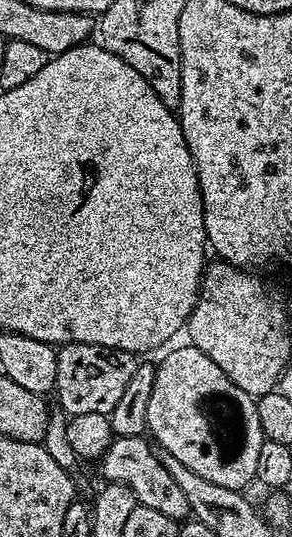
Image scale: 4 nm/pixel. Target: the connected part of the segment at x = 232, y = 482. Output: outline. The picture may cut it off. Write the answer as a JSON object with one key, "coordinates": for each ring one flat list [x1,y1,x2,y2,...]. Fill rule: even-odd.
{"coordinates":[[184,346,184,347,185,348,177,348,174,350,174,352,167,353,166,356,162,358,161,364,158,363,156,365,157,374,156,374,155,386,153,387,153,390,151,392,150,406,148,406,147,408,147,416,146,416,148,431,151,434,153,431,154,437,152,436,152,439,156,441,156,443,160,445,162,449,164,449,163,447,165,447,164,451,168,453,168,455,174,456,175,458,179,458,179,462,183,462,183,466,187,466,187,470,195,470,195,474,199,474,199,478,207,478,207,482,215,482,218,486,227,486,228,488,235,488,238,490,248,489,247,487,248,484,250,483,252,485,254,481,256,481,257,471,259,470,259,450,263,450,263,442,265,441,265,435,263,434,263,426,259,426,259,410,257,409,256,399,254,399,254,397,252,396,248,396,248,394,245,393,243,390,239,390,239,386,235,386,235,382,231,382,231,378,227,378,227,374,223,374,223,370,219,370,219,366,215,366,215,362,211,362,211,358,207,358,207,354,203,354,197,348,194,348,192,346]]}

